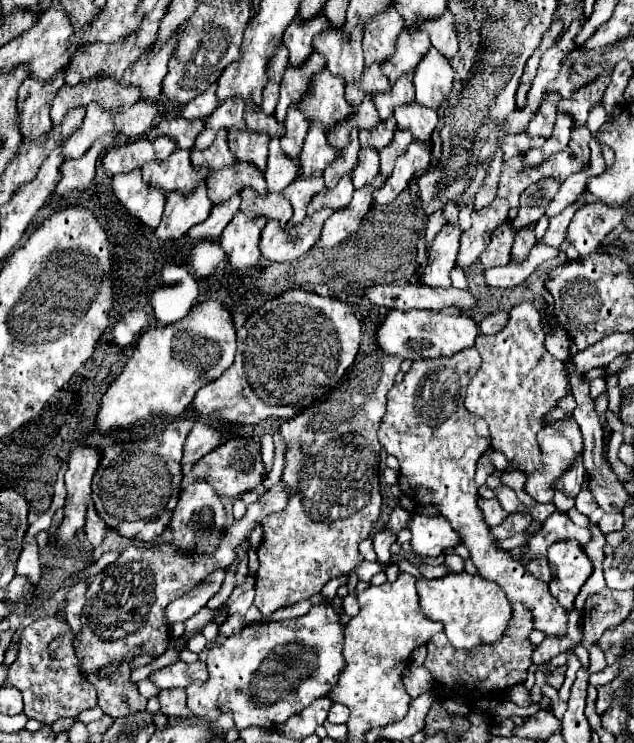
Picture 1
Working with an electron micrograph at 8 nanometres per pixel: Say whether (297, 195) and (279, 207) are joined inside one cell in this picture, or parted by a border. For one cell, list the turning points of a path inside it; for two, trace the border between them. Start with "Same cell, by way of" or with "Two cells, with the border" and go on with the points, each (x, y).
Two cells, with the border (283, 194), (292, 204), (293, 209), (293, 217), (288, 221), (285, 228)

